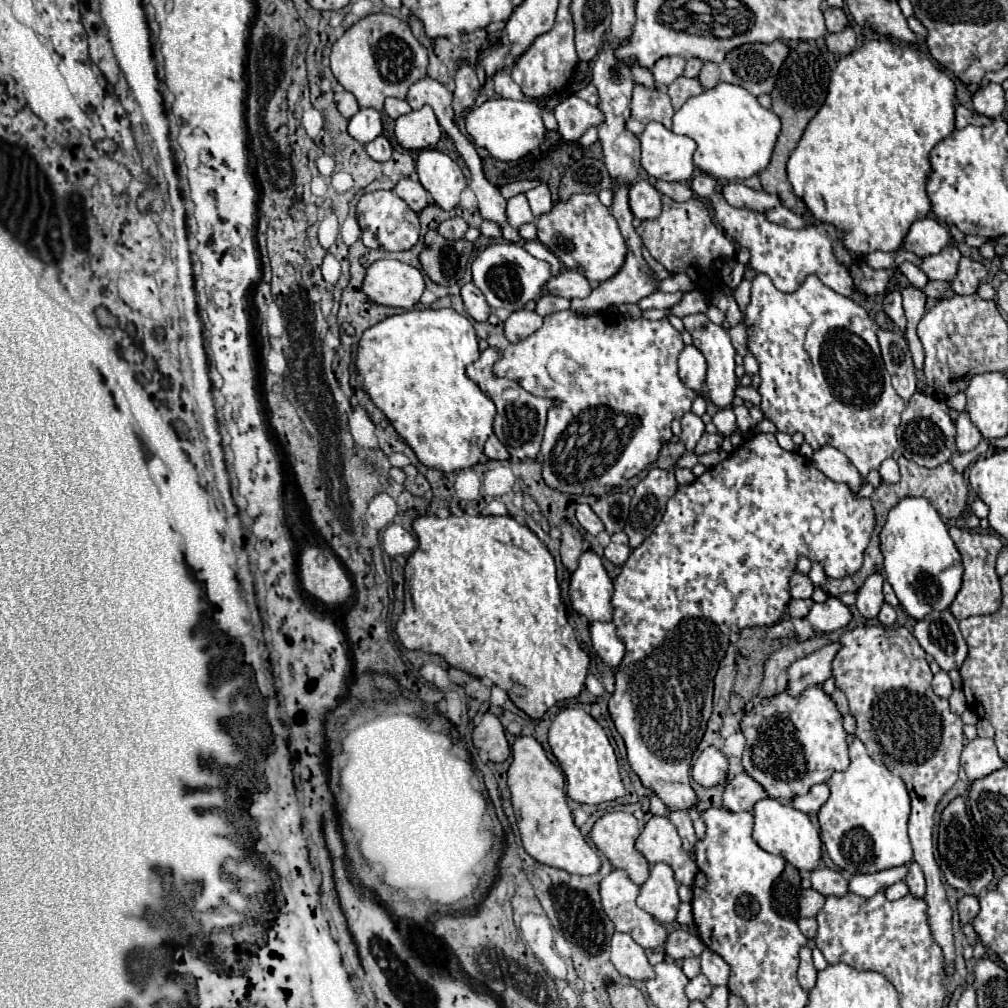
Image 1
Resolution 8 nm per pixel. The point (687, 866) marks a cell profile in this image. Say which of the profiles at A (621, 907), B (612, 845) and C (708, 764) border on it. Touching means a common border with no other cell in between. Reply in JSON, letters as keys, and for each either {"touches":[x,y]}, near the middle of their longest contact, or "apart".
{"A":"apart","B":{"touches":[639,851]},"C":"apart"}

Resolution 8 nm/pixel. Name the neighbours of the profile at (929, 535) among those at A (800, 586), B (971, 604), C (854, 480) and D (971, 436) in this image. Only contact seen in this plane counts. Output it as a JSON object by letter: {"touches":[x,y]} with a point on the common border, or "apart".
{"A":"apart","B":{"touches":[962,566]},"C":"apart","D":"apart"}

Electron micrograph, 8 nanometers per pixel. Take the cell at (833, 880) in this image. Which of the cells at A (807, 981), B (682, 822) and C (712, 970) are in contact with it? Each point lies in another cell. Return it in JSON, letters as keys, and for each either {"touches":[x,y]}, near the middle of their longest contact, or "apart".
{"A":"apart","B":"apart","C":"apart"}

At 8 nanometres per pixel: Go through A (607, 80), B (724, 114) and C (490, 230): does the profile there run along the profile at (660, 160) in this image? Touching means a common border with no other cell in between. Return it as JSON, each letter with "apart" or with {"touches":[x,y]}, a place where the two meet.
{"A":{"touches":[640,153]},"B":{"touches":[691,139]},"C":"apart"}

